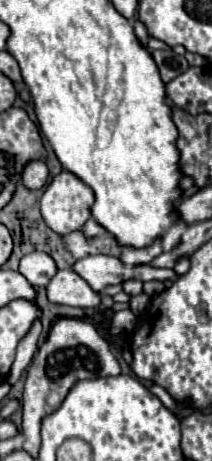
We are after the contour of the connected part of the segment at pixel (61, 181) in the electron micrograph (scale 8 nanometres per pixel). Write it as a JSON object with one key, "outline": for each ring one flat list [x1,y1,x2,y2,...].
{"outline":[[62,171,46,187,40,199,40,209,46,225,54,233,68,235,74,231,82,231,86,221,92,217,92,203,92,189,86,183,82,183,76,175]]}

